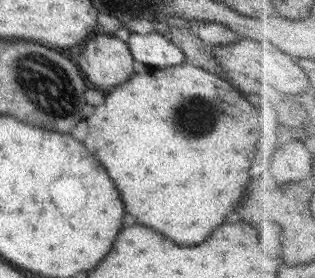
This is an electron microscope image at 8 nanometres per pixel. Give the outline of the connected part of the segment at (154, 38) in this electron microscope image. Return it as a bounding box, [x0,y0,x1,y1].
[126,32,187,69]

